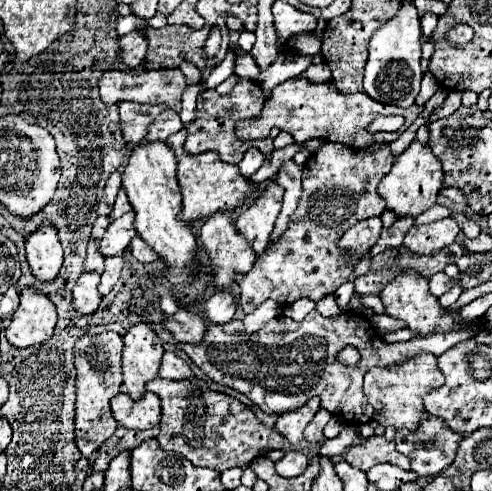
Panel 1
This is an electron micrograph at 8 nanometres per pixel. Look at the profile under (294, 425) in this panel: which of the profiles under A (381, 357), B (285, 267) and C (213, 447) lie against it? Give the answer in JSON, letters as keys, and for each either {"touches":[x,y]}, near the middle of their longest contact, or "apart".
{"A":{"touches":[303,404]},"B":"apart","C":{"touches":[280,433]}}

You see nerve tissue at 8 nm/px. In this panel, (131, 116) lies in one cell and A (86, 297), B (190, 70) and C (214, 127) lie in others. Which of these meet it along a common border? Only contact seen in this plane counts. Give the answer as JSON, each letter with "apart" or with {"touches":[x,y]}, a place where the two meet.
{"A":"apart","B":"apart","C":"apart"}

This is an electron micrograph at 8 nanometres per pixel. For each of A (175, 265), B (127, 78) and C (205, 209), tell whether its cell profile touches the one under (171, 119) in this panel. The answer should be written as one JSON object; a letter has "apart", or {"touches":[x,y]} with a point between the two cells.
{"A":{"touches":[154,140]},"B":{"touches":[173,109]},"C":{"touches":[175,132]}}

